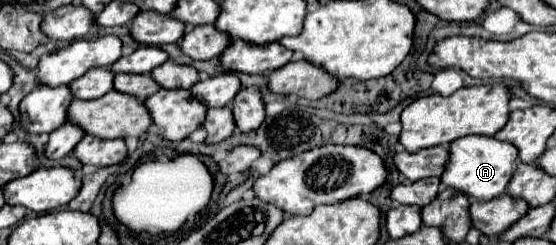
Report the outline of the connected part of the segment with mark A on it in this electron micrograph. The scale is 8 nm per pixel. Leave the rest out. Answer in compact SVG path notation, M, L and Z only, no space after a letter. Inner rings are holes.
M465 136L455 140L449 154L449 168L445 168L445 174L441 176L443 184L479 200L493 200L505 194L519 158L519 152L511 142L501 142L489 136Z

